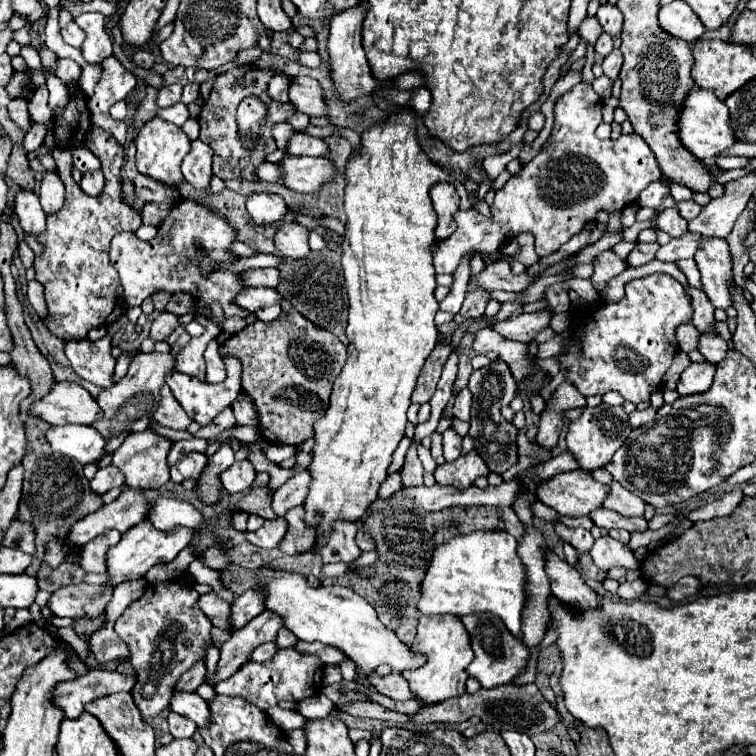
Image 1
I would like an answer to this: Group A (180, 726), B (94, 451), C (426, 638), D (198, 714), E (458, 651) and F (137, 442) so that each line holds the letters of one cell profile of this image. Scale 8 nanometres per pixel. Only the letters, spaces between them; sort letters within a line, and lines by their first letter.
A
B
C E
D
F

